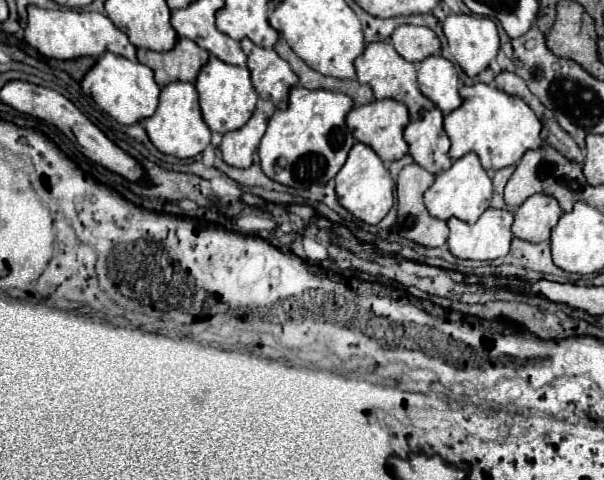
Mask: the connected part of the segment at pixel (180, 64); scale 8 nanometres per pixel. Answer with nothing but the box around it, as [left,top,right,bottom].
[138,37,210,85]

